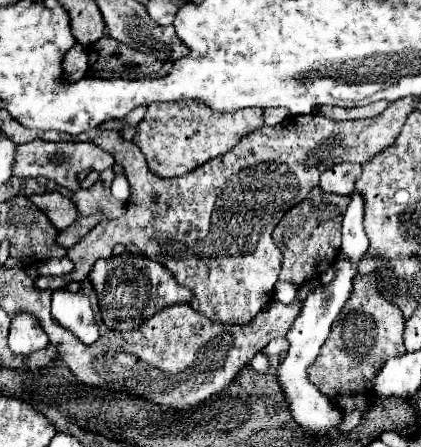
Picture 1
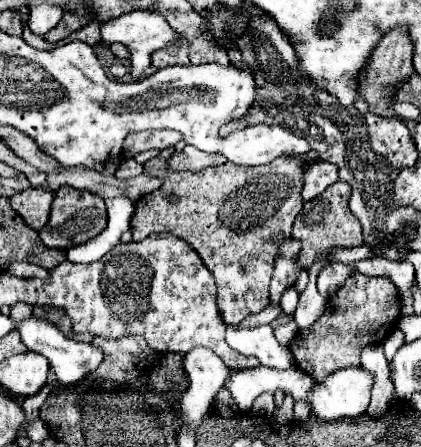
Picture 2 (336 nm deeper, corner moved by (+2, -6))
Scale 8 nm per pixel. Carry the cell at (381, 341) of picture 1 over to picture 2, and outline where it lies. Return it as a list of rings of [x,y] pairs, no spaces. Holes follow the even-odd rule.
[[[352,272],[344,286],[340,286],[326,304],[324,314],[310,328],[300,330],[298,336],[288,344],[296,358],[296,366],[302,372],[308,372],[317,382],[323,382],[326,376],[340,368],[360,366],[360,352],[364,346],[382,342],[388,330],[392,330],[400,318],[400,298],[394,282],[380,276],[370,278],[360,272]]]

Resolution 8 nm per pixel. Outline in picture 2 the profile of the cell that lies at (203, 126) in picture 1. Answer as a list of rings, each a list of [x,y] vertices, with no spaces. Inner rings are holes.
[[[146,130],[146,132],[136,132],[130,134],[124,140],[124,158],[134,158],[136,154],[144,152],[144,150],[164,150],[170,146],[176,146],[182,140],[180,132],[172,132],[172,130]]]

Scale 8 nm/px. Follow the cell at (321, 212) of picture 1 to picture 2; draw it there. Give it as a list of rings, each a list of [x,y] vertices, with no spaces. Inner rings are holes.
[[[338,180],[332,186],[328,186],[328,190],[324,190],[318,198],[314,198],[310,202],[304,202],[304,208],[296,216],[294,226],[292,226],[292,238],[302,242],[298,264],[304,270],[310,268],[314,258],[326,254],[334,246],[352,248],[352,246],[360,246],[364,242],[362,226],[360,226],[358,218],[350,212],[348,200],[350,200],[350,186],[346,182],[342,182],[342,180]]]

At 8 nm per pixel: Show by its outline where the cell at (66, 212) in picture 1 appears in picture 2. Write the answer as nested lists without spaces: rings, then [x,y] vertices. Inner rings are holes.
[[[40,186],[40,188],[28,188],[14,194],[10,198],[10,206],[24,218],[24,222],[30,228],[40,230],[48,222],[52,200],[54,200],[54,194]]]

